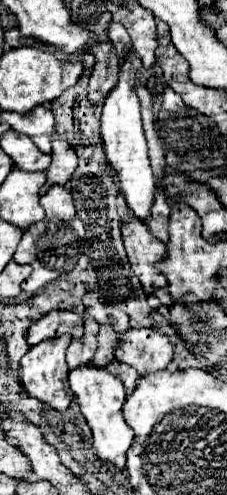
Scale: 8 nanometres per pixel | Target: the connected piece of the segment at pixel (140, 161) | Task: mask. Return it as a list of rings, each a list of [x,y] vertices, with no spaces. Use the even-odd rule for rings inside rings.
[[[129,52],[123,68],[119,72],[119,82],[103,106],[101,138],[103,138],[107,162],[117,174],[119,190],[121,190],[131,214],[137,220],[145,222],[151,216],[151,206],[155,200],[155,196],[153,196],[155,194],[155,176],[149,166],[147,140],[143,136],[143,126],[141,126],[141,106],[139,106],[139,98],[135,94],[135,74],[141,68],[143,68],[141,58],[137,58],[135,52]]]

